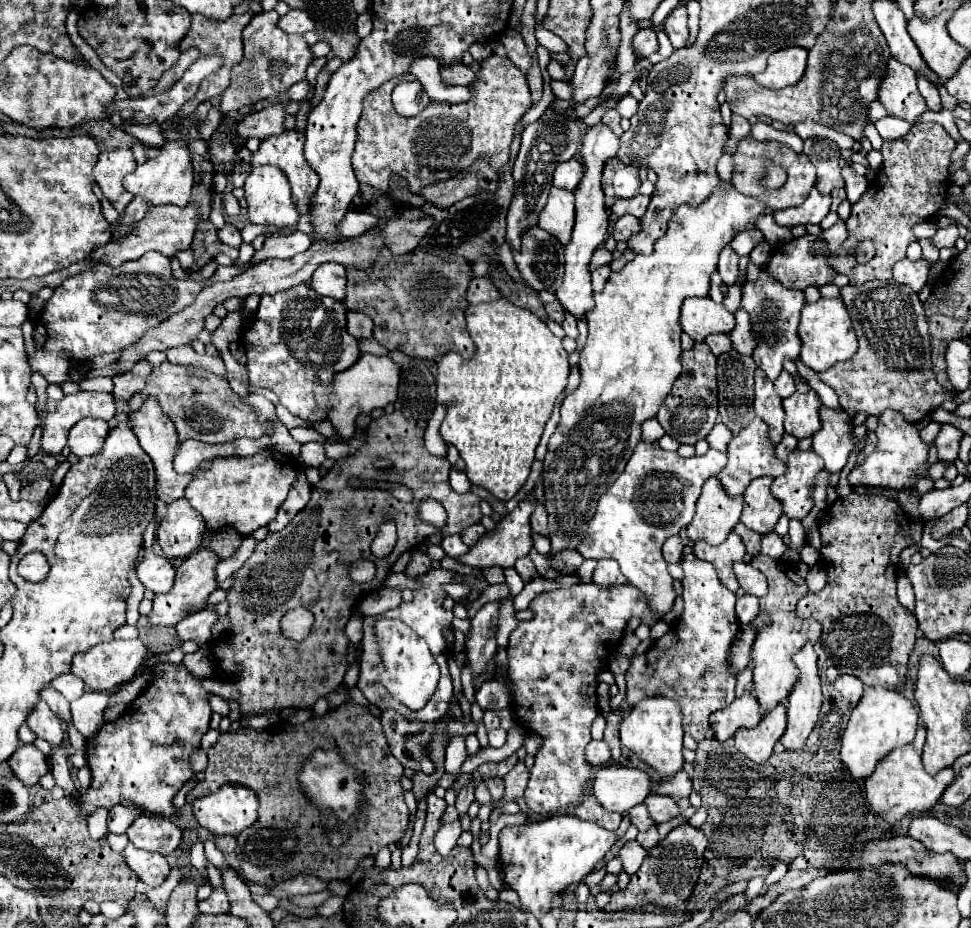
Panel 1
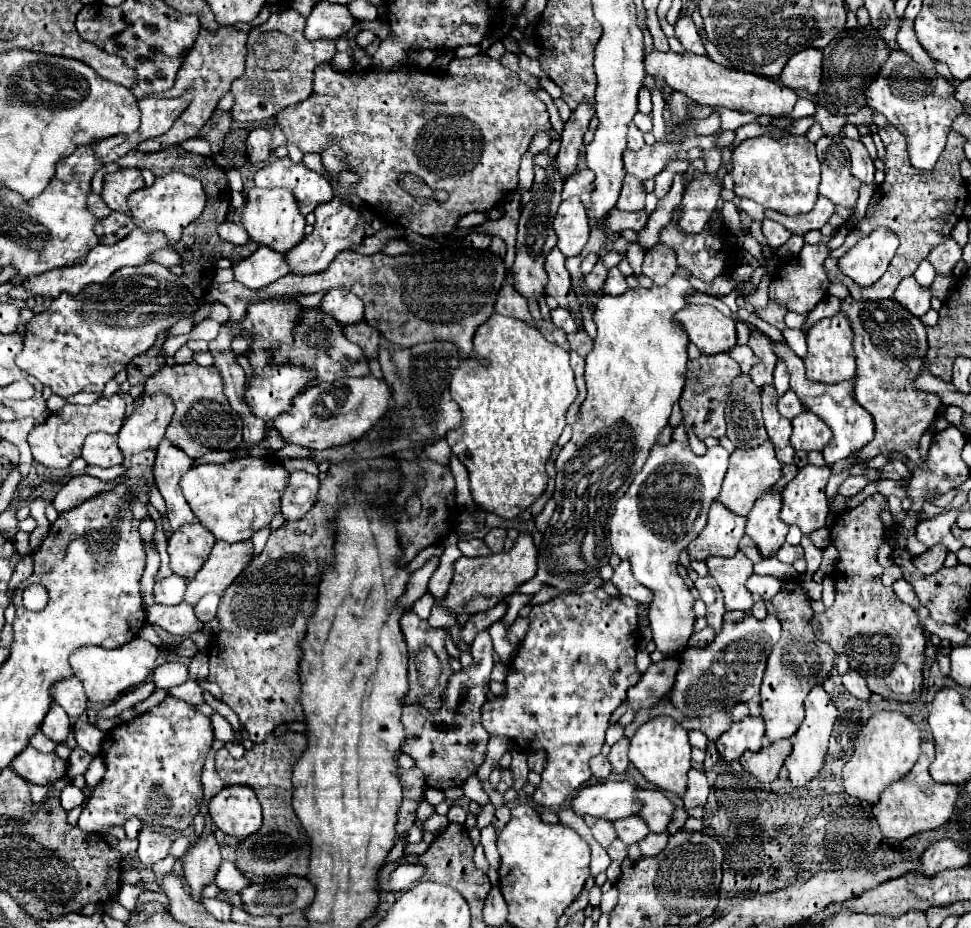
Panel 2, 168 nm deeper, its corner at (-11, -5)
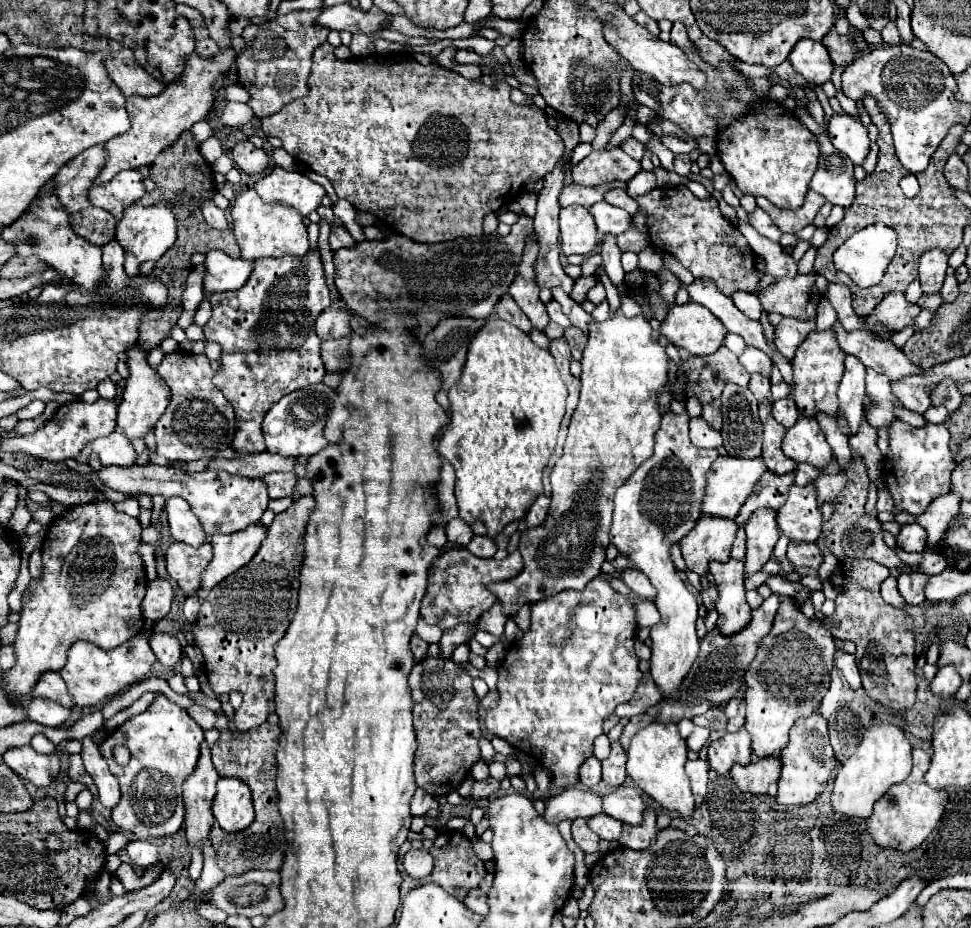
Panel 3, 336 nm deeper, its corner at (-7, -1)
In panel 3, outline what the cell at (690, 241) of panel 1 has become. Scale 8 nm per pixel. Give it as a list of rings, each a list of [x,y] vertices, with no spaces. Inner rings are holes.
[[[618,308],[604,322],[594,320],[590,324],[590,338],[582,356],[582,388],[580,402],[572,414],[564,452],[552,468],[552,504],[550,512],[538,528],[530,528],[520,534],[520,554],[524,556],[524,570],[506,580],[490,584],[490,590],[502,602],[504,612],[514,616],[516,610],[530,602],[538,602],[562,590],[582,590],[590,580],[600,574],[600,566],[606,560],[606,548],[610,544],[608,532],[614,510],[614,492],[628,480],[628,476],[652,456],[654,434],[660,426],[658,394],[668,384],[668,354],[666,348],[652,338],[650,320],[644,314],[626,318]]]

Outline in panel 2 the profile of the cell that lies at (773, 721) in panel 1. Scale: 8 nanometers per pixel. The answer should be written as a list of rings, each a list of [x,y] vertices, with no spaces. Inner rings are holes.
[[[778,740],[776,744],[770,744],[756,754],[746,752],[740,758],[740,764],[748,774],[752,774],[766,786],[778,778],[778,772],[784,760],[790,756],[790,752],[792,752],[792,740]]]

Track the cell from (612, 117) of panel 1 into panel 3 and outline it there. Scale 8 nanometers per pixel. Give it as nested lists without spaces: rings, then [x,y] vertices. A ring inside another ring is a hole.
[[[634,138],[624,140],[624,142],[620,144],[620,148],[622,148],[628,156],[632,156],[632,158],[636,158],[636,160],[640,160],[640,158],[644,156],[644,144],[638,142],[638,140],[634,140]]]

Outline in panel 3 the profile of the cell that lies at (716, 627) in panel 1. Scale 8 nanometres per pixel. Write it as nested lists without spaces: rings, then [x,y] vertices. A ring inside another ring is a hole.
[[[708,586],[706,590],[702,590],[702,604],[706,606],[706,610],[714,610],[716,596],[718,596],[718,588],[716,586]]]

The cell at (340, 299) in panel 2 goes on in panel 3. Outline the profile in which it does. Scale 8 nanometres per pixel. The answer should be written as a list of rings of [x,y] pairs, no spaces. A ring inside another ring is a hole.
[[[340,298],[338,302],[334,302],[330,308],[326,308],[318,320],[316,320],[316,334],[320,336],[320,340],[328,340],[328,338],[342,338],[348,336],[352,332],[350,328],[350,318],[352,312],[344,308],[344,300]]]

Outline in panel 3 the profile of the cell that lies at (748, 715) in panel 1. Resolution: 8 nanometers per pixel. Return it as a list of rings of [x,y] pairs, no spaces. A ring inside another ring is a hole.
[[[746,728],[726,732],[720,740],[710,742],[708,746],[708,762],[718,774],[728,772],[734,764],[748,764],[750,760],[752,760],[752,748]]]

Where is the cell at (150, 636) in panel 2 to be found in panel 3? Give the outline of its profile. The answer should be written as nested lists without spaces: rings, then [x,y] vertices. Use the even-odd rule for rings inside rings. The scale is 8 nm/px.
[[[154,632],[150,636],[150,646],[156,654],[156,658],[164,664],[164,666],[176,666],[182,658],[182,646],[178,642],[176,636],[172,634],[160,634],[160,632]]]

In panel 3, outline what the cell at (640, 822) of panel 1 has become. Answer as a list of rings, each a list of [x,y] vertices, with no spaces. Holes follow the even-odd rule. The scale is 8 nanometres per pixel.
[[[598,814],[598,816],[592,816],[592,818],[588,820],[588,826],[590,826],[602,840],[614,842],[616,836],[620,836],[620,832],[622,832],[624,822],[622,822],[622,820],[612,820],[612,816]]]

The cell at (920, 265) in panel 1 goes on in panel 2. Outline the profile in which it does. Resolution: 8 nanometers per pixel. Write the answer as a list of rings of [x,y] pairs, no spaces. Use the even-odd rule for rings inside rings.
[[[908,276],[908,280],[902,280],[892,296],[892,300],[896,300],[900,306],[904,306],[908,312],[912,312],[914,316],[924,316],[930,310],[930,290],[922,288],[914,276]]]

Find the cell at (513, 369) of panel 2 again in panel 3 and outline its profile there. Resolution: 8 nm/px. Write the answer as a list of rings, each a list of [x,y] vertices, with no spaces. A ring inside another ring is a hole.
[[[490,316],[468,348],[460,380],[448,390],[452,420],[438,442],[440,456],[456,470],[456,500],[466,524],[480,518],[488,528],[488,536],[494,538],[506,524],[526,516],[532,502],[542,494],[542,470],[556,446],[560,422],[566,412],[566,396],[568,388],[560,378],[554,356],[536,346],[520,328]]]

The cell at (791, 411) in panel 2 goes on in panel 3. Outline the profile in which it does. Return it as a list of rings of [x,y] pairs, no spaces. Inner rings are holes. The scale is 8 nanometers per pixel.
[[[784,398],[784,400],[776,400],[776,402],[774,402],[772,416],[774,416],[784,428],[792,428],[792,424],[796,424],[796,420],[800,418],[800,412],[798,412],[796,402],[794,402],[792,398]]]

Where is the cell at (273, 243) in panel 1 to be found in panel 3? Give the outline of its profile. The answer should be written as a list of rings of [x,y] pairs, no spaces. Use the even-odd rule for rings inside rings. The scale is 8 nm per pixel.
[[[210,250],[206,254],[206,282],[204,288],[210,292],[224,292],[224,290],[238,290],[248,282],[252,274],[254,260],[232,258],[222,250]]]

